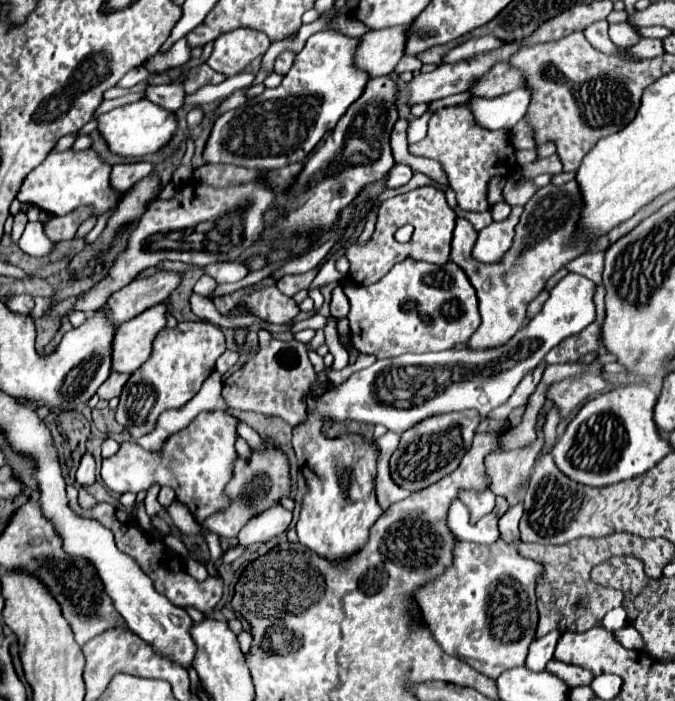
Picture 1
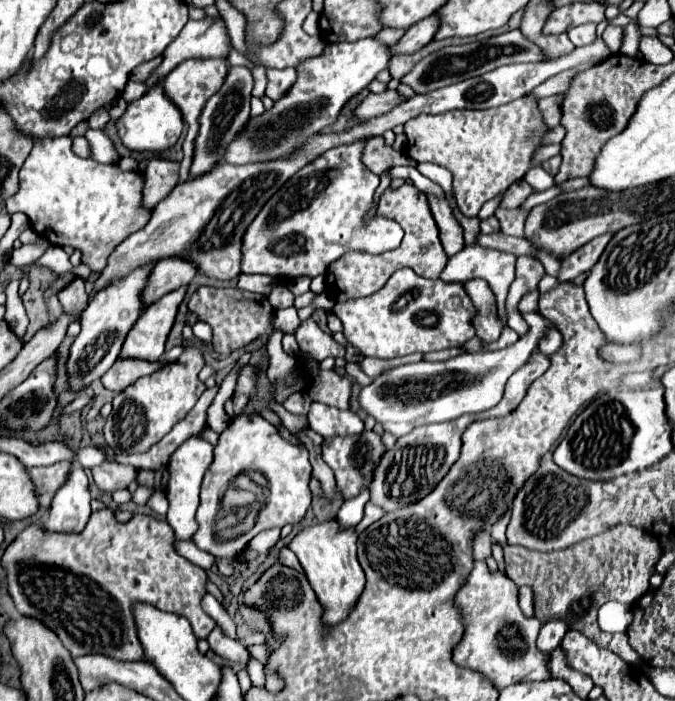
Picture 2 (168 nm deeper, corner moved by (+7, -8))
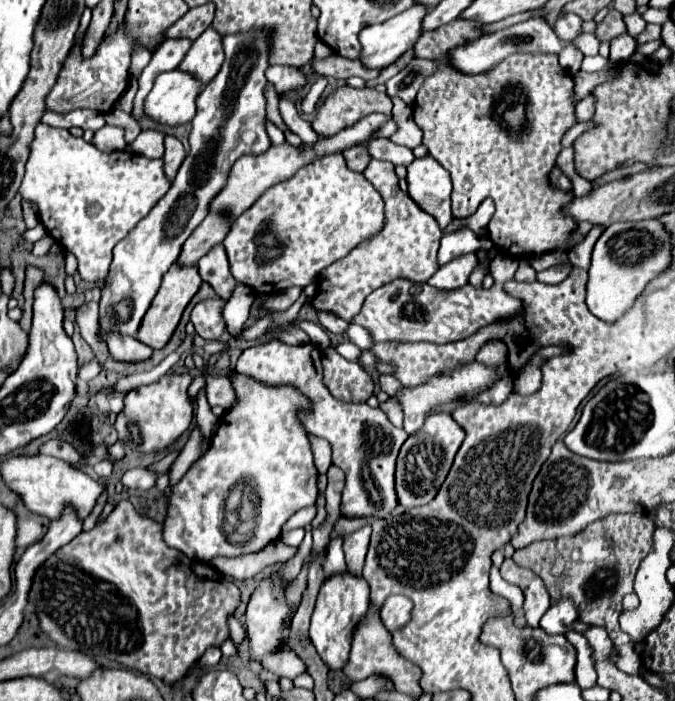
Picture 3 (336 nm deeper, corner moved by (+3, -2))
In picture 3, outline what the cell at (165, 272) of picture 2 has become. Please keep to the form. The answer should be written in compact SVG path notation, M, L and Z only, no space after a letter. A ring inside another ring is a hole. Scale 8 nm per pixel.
M208 214L204 222L192 232L192 236L186 240L182 254L178 258L178 264L182 266L196 266L198 260L216 244L220 244L226 238L226 232L230 232L230 224L222 220L222 216Z

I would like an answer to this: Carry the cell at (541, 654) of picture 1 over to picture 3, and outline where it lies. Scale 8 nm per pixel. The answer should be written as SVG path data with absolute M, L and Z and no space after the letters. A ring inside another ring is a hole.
M562 598L546 610L540 620L540 626L548 634L564 634L570 630L574 620L578 620L578 610L574 608L574 602L570 602L570 598Z

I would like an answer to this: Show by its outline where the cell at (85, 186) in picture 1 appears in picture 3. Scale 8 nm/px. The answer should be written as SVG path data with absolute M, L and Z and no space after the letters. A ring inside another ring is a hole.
M38 124L34 140L30 142L30 158L26 162L20 194L38 204L40 222L46 226L48 234L78 258L80 276L88 282L104 284L112 262L112 248L150 212L150 208L154 208L168 188L170 180L164 174L162 160L148 160L128 150L102 152L82 138L74 138L68 130Z

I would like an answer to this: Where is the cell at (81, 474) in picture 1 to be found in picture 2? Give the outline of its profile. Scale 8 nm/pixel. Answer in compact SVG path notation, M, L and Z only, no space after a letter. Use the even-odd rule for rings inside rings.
M74 466L68 482L56 492L50 516L44 522L46 530L80 532L90 518L90 490L88 476L80 466Z

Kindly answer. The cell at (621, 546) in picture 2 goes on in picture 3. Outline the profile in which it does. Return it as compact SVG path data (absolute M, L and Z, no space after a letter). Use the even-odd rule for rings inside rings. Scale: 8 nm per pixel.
M651 513L610 514L584 528L578 536L562 536L562 540L538 540L516 550L512 558L518 566L530 568L544 580L552 602L560 600L562 596L570 596L576 602L578 618L582 622L606 628L612 644L626 644L628 636L620 630L618 616L622 612L624 594L632 592L640 562L652 550L654 524L650 520Z

